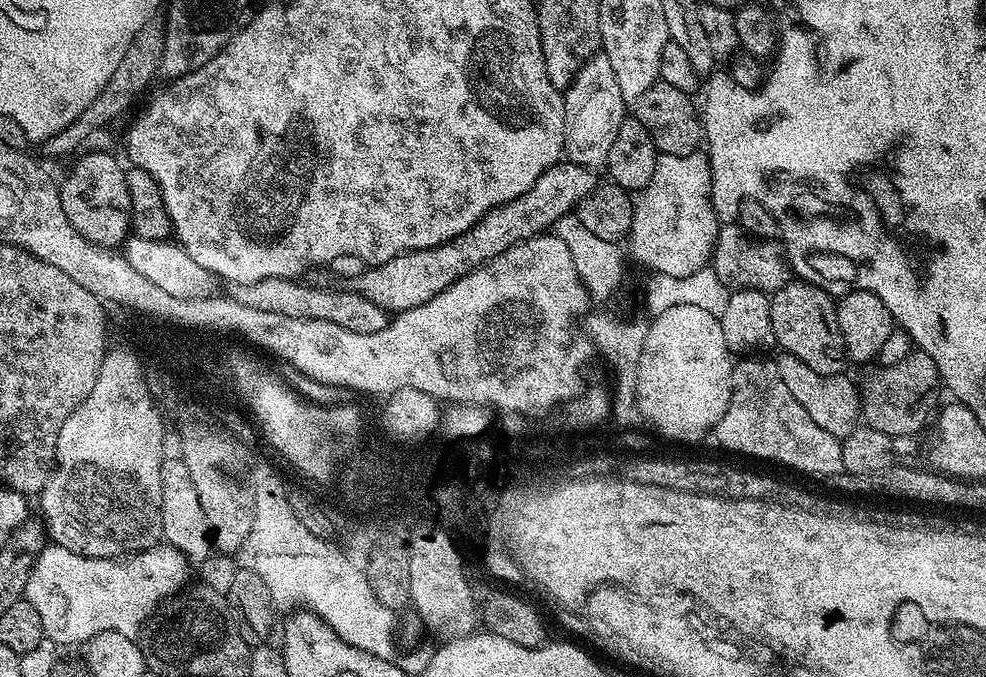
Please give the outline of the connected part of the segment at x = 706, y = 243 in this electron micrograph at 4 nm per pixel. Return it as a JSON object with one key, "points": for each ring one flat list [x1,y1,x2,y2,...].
{"points":[[699,151,691,152,689,156,661,155,656,161,654,178,650,178,650,186,644,188,638,200,638,207,632,214,632,231,630,233,630,241,632,240,632,252,630,248,631,259,633,256,642,267,649,268,649,273,652,274,659,274,662,276,689,276,698,270,709,267,712,259,712,248,716,244,716,236,720,233,721,227,722,221,718,213,712,209,712,167,708,165,707,155,701,154]]}

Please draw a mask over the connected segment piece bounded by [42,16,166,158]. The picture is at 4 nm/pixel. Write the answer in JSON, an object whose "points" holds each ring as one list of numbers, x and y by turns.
{"points":[[155,16,148,20,146,26,135,36,134,41,130,42,130,47,125,53,125,57,118,62,118,67,114,70,113,77,106,82,98,97,86,106,86,110,70,126,43,141,42,148,44,148,46,155,58,158,72,153,90,136,120,117,135,102,136,98,147,88,153,78,159,75,162,54,164,53,165,23,165,19,160,16]]}

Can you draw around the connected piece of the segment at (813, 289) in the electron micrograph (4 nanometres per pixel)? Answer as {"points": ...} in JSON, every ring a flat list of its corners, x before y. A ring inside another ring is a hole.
{"points":[[793,278,786,286,771,293,770,299,769,317,772,320,773,334,776,336,776,344,783,351,794,354,794,358,823,376,841,375,845,371,844,367,849,367,842,330,838,330,837,301,833,293,819,283]]}

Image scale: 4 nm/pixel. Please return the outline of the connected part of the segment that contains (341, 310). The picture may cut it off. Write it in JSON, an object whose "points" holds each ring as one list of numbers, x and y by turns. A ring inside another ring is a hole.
{"points":[[265,280,263,284,238,284,231,289,232,299,246,306,254,306,254,310,270,310,270,314,286,314,290,318,303,320,321,320,334,322,354,334,378,334,390,319,389,313,380,308,370,298,351,290,331,292,328,288,311,288,304,282,291,280]]}

